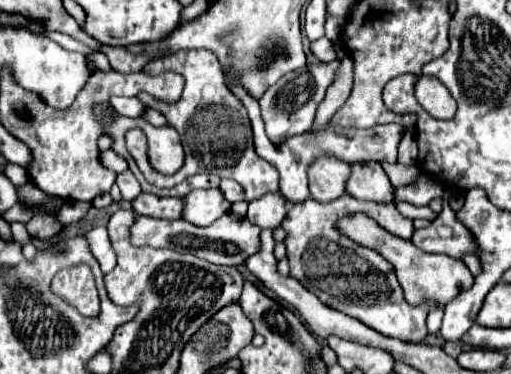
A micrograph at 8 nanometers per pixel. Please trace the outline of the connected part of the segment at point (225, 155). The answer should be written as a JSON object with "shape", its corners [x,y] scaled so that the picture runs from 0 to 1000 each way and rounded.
{"shape":[[[399,134],[341,139],[337,150],[294,166],[282,187],[290,187],[294,198],[309,198],[313,187],[344,187],[364,214],[360,246],[356,246],[352,267],[341,278],[305,267],[301,257],[290,257],[286,246],[270,251],[270,262],[286,283],[317,299],[329,316],[329,332],[348,348],[360,406],[364,406],[364,433],[344,465],[317,468],[292,436],[288,372],[282,353],[276,345],[252,348],[247,358],[249,398],[294,492],[301,492],[309,503],[337,503],[337,497],[352,492],[356,481],[364,481],[368,471],[380,471],[391,460],[415,460],[434,476],[462,481],[477,503],[481,540],[493,540],[493,535],[509,529],[513,519],[544,508],[544,460],[540,460],[540,449],[532,449],[532,439],[524,439],[521,428],[509,428],[509,417],[501,417],[497,385],[493,385],[493,342],[489,342],[481,289],[446,241],[438,187],[431,182],[431,166],[423,160],[419,139],[399,139]]]}

